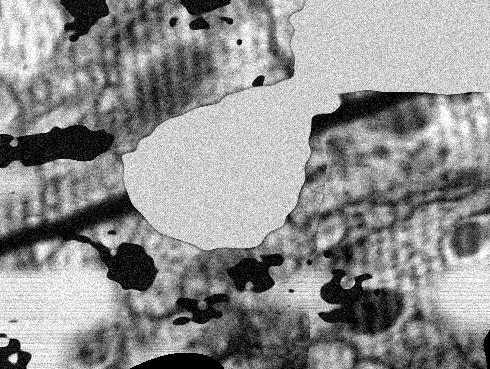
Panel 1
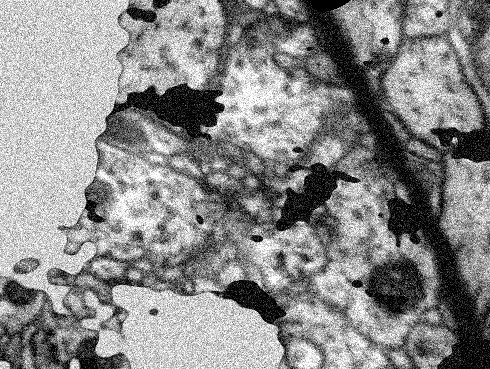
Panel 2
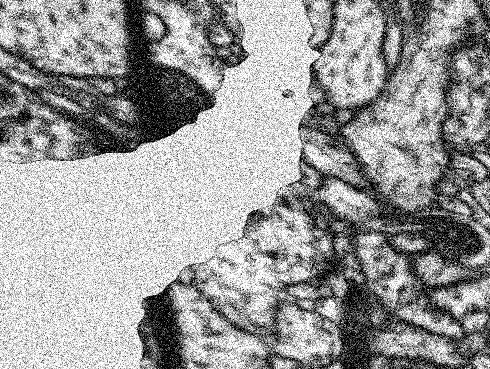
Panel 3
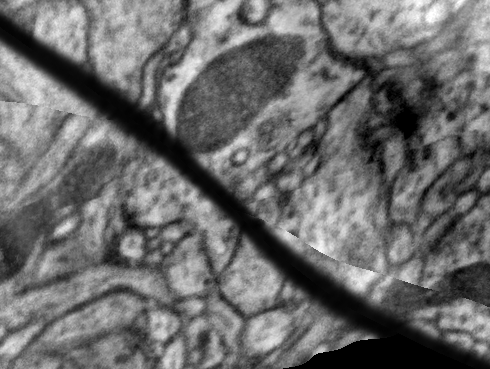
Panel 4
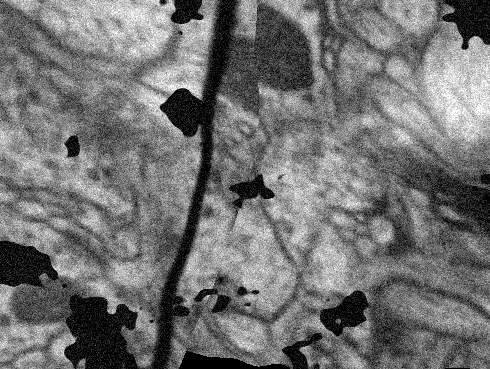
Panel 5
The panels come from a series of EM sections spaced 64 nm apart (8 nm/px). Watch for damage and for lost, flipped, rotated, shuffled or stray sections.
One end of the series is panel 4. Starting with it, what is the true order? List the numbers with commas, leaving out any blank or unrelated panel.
4, 5, 3, 1, 2

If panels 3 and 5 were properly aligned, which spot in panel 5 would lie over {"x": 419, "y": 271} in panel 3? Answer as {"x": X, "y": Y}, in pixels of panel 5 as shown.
{"x": 470, "y": 247}

